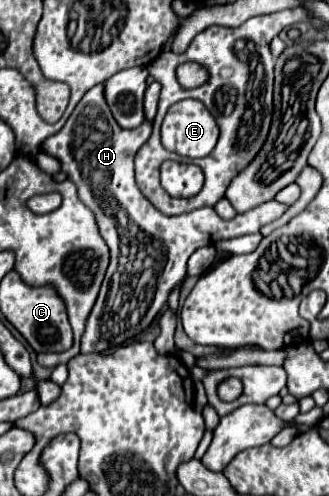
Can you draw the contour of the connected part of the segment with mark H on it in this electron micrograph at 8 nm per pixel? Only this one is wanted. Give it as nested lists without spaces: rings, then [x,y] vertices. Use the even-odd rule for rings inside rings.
[[[101,83],[83,95],[63,129],[41,143],[45,153],[61,159],[63,171],[77,185],[79,199],[95,213],[99,231],[111,249],[107,275],[81,337],[81,353],[103,353],[145,331],[167,305],[169,293],[185,279],[187,259],[193,251],[213,245],[219,239],[259,233],[263,225],[275,221],[289,209],[289,205],[273,199],[231,221],[223,221],[213,207],[175,217],[163,215],[135,185],[133,157],[149,135],[149,121],[133,131],[125,131],[117,125],[105,101],[105,83]]]

